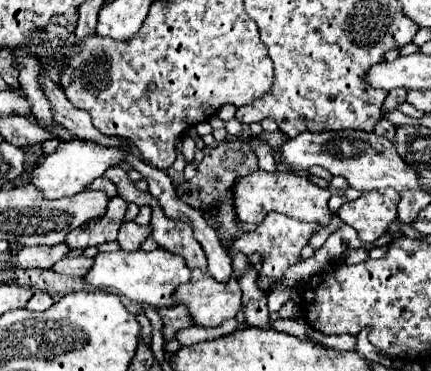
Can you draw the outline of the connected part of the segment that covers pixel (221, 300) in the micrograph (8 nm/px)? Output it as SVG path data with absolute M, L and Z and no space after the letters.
M193 269L191 282L179 286L175 298L181 300L199 326L219 326L225 318L235 318L241 310L239 274L231 274L229 282L217 282L209 272Z

